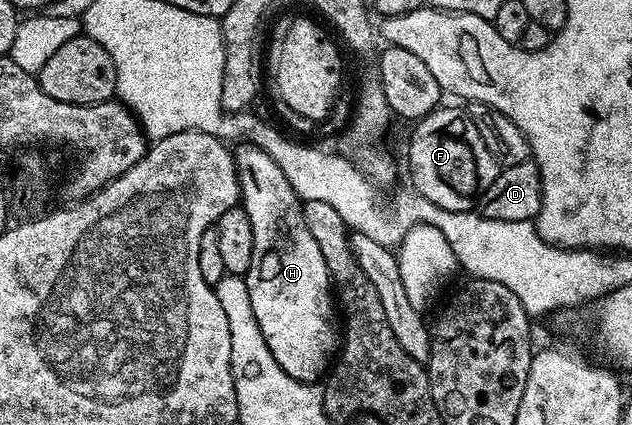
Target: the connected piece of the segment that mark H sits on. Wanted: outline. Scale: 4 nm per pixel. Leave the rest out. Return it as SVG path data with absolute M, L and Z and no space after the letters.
M243 142L235 145L234 155L242 207L254 234L252 261L246 277L254 318L266 346L270 346L270 354L274 354L274 362L278 362L278 366L282 366L290 378L303 384L316 384L319 376L323 377L333 367L342 348L342 328L338 323L338 308L330 291L326 258L322 258L322 250L318 250L318 242L314 242L314 234L310 234L304 222L302 201L291 188L286 174L282 174L278 162L274 162L266 150Z

